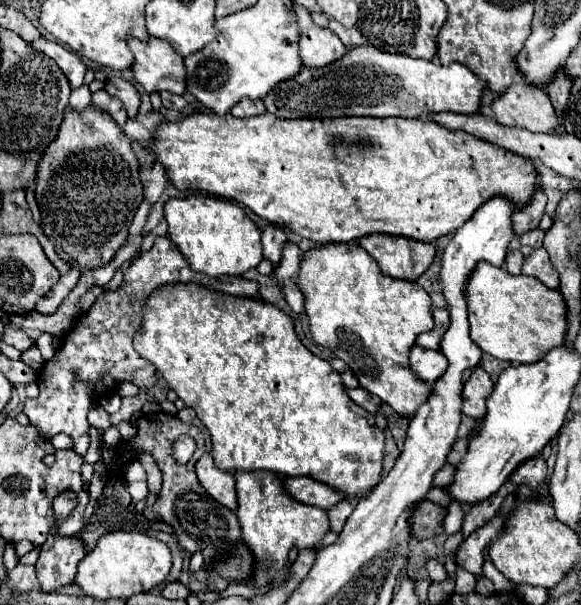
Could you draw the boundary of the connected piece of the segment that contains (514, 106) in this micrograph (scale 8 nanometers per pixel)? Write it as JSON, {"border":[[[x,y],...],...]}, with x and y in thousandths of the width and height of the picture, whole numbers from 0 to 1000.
{"border":[[[883,137],[849,167],[852,197],[862,207],[897,210],[917,220],[955,220],[962,193],[941,164],[941,150],[921,137]]]}

